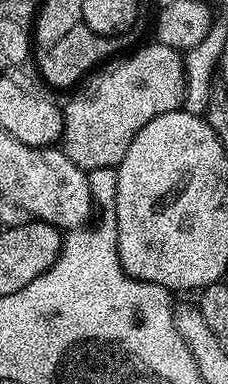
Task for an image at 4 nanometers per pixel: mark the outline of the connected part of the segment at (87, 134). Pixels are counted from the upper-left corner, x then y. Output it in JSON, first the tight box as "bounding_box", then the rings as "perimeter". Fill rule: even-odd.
{"bounding_box":[59,42,186,173],"perimeter":[[[156,42],[131,52],[90,75],[72,93],[69,105],[64,105],[65,125],[59,144],[67,158],[71,158],[75,166],[84,168],[86,173],[96,168],[116,168],[127,154],[135,134],[143,130],[151,118],[176,112],[182,107],[186,90],[182,53]]]}

